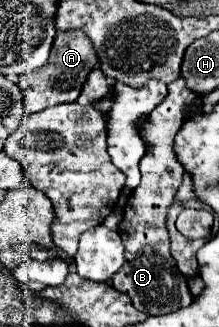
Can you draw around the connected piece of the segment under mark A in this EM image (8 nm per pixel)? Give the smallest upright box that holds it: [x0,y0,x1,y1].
[17,31,99,113]

